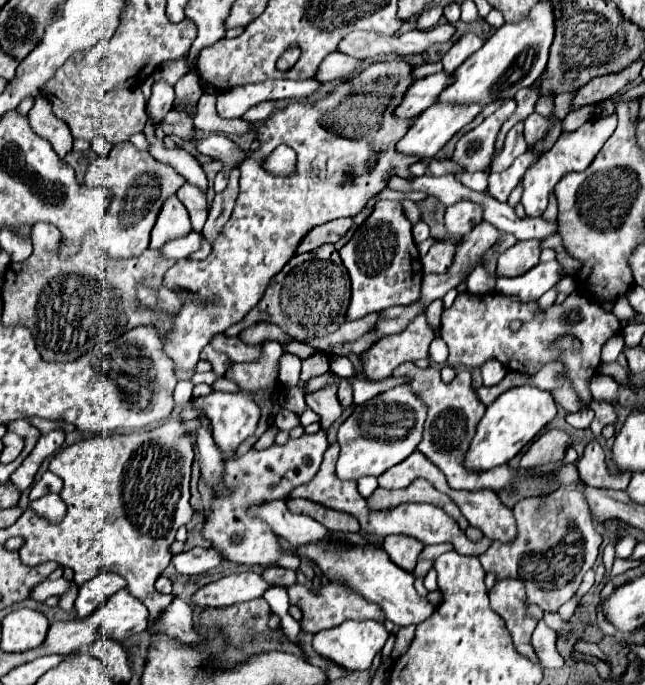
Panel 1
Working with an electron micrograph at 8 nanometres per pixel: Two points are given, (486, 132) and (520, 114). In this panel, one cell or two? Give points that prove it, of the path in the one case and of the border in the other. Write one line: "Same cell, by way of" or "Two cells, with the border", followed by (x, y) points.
Two cells, with the border (496, 153), (497, 137), (500, 135), (504, 124), (514, 116), (517, 110), (518, 103), (515, 98)

